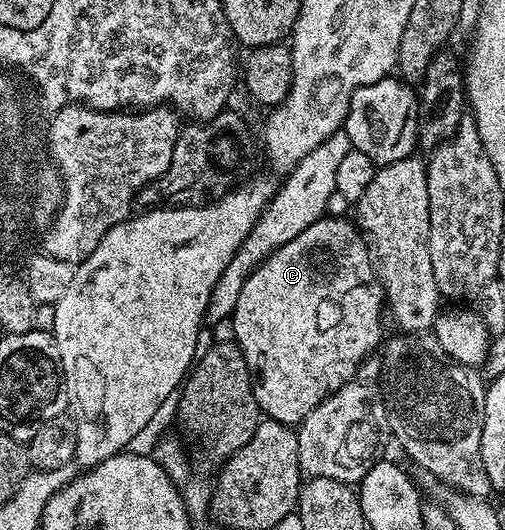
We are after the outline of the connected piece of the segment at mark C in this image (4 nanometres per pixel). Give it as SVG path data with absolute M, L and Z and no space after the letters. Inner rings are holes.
M325 217L314 221L310 229L302 229L294 241L286 241L278 250L273 251L259 267L254 269L254 273L248 275L246 285L242 285L242 294L238 296L238 305L234 309L231 321L233 323L235 342L242 349L242 353L248 362L248 368L252 370L254 382L254 397L258 401L261 412L267 418L287 423L289 425L299 425L304 418L311 413L320 402L326 401L336 390L341 389L347 383L353 382L357 378L356 370L360 367L360 362L379 348L382 343L380 339L380 318L386 315L386 288L378 274L377 264L370 250L370 244L363 234L358 230L355 222L344 217Z

